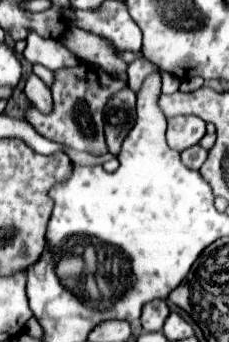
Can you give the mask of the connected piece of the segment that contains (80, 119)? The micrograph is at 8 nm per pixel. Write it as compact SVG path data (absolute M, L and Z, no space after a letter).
M81 61L77 67L55 71L55 83L51 87L55 103L53 113L43 115L37 107L29 107L27 119L35 127L35 131L39 131L43 137L51 141L65 143L77 151L87 151L91 155L105 155L109 149L103 137L103 107L109 101L109 97L123 87L123 81L111 77L95 65Z

